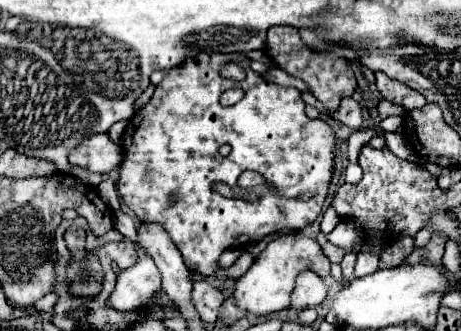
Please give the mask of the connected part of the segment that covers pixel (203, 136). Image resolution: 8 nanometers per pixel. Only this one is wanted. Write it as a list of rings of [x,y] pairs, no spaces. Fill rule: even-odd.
[[[201,52],[193,58],[183,60],[179,66],[169,68],[161,84],[155,88],[153,98],[129,120],[123,134],[125,160],[119,166],[119,192],[123,200],[127,200],[127,206],[137,214],[139,220],[161,224],[173,238],[179,252],[183,254],[185,266],[205,276],[215,274],[219,266],[219,256],[229,248],[235,246],[243,248],[283,228],[301,230],[307,224],[311,224],[323,210],[323,202],[327,198],[335,168],[333,128],[321,118],[317,120],[307,118],[305,102],[297,88],[283,88],[279,84],[263,80],[249,68],[247,62],[249,58],[241,52],[233,54]],[[227,62],[239,62],[245,68],[247,78],[241,82],[221,78],[219,70]],[[229,88],[241,88],[245,96],[235,106],[223,108],[219,104],[219,96]],[[223,144],[231,146],[231,152],[227,156],[219,152]],[[245,170],[259,172],[265,178],[265,182],[271,184],[251,188],[251,192],[257,192],[261,196],[257,202],[245,202],[241,198],[229,200],[213,190],[213,184],[221,182],[241,194],[237,178]],[[309,190],[315,190],[315,196],[311,200],[303,200],[303,194]],[[171,194],[177,196],[175,204],[169,204]]]

